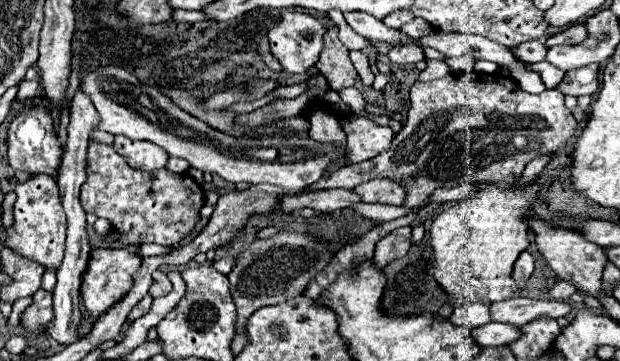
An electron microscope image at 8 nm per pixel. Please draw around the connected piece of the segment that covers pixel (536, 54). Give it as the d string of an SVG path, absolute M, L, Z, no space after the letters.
M530 40L530 42L520 44L520 48L512 48L512 52L516 58L520 58L524 62L542 62L548 48L540 40L534 40L534 42Z

